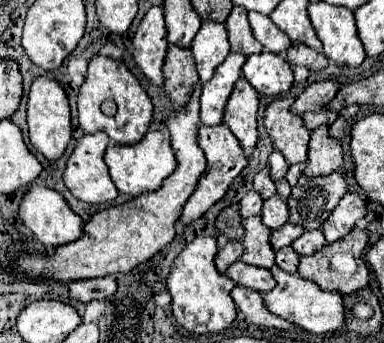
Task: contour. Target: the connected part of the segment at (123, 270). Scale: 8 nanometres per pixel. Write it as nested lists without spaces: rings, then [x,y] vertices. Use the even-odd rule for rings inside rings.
[[[201,82],[195,84],[191,98],[185,106],[177,108],[167,116],[167,130],[171,134],[171,146],[175,150],[177,168],[171,176],[165,178],[163,186],[157,192],[149,192],[145,196],[133,198],[125,202],[125,206],[113,206],[97,212],[93,220],[85,224],[85,232],[79,240],[59,246],[53,256],[41,254],[23,254],[17,264],[19,272],[27,272],[29,276],[49,276],[61,282],[69,280],[85,280],[109,274],[127,274],[137,264],[149,260],[161,248],[165,248],[175,236],[175,224],[181,216],[181,208],[197,188],[201,174],[207,168],[207,160],[197,142],[199,128],[199,96]]]

